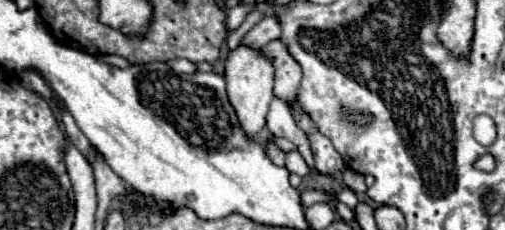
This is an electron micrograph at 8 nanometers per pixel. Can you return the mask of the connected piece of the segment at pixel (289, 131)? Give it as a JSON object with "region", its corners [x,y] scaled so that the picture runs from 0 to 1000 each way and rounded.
{"region":[[[550,422],[539,430],[539,457],[535,457],[535,483],[531,483],[527,535],[531,535],[531,561],[539,570],[543,596],[574,604],[574,613],[586,630],[590,665],[594,665],[594,674],[602,683],[602,700],[610,709],[610,726],[622,743],[622,683],[618,683],[618,657],[614,657],[610,596],[606,596],[606,578],[586,543],[586,526],[582,526],[582,509],[578,509],[570,457],[566,457],[558,430],[550,430]]]}

